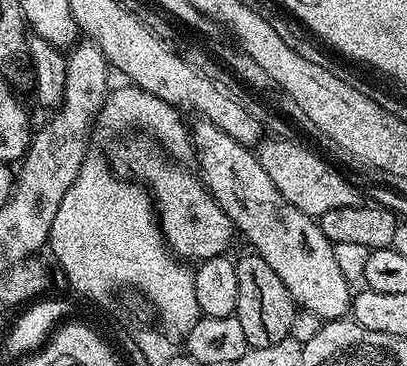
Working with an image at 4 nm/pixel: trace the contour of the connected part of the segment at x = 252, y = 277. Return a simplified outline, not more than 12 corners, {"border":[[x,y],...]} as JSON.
{"border":[[261,255],[235,260],[249,348],[278,345],[298,312]]}

